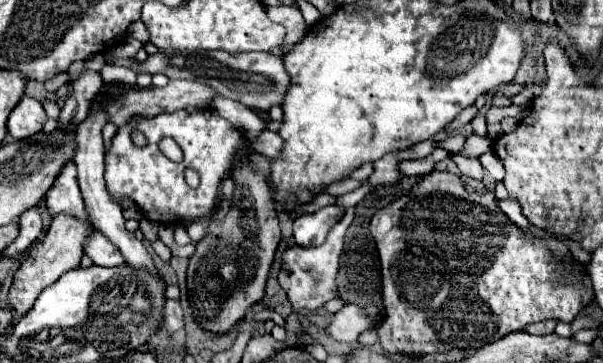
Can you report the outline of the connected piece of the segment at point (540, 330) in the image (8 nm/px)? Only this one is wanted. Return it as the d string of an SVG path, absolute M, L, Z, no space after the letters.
M548 319L548 321L536 323L536 325L528 325L524 331L526 331L526 333L534 333L534 335L548 335L548 333L552 333L552 331L554 331L556 323L558 323L558 321Z

